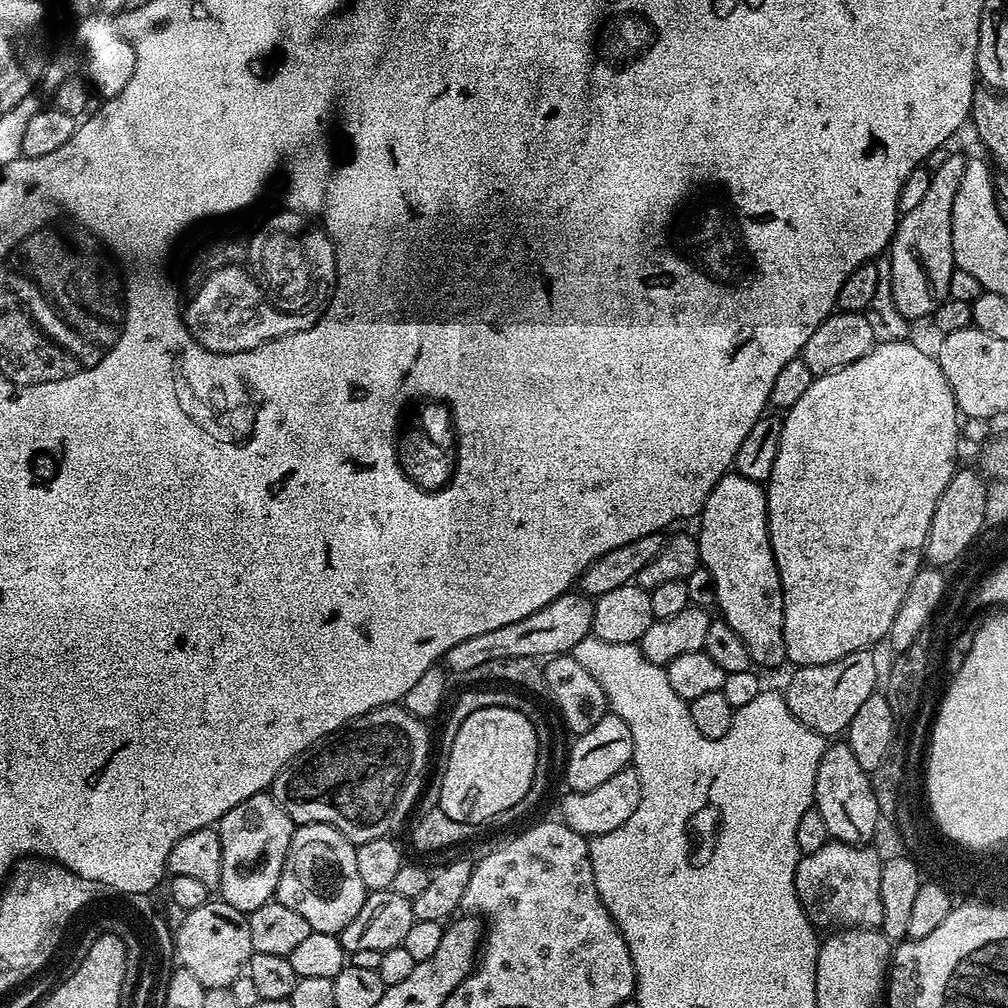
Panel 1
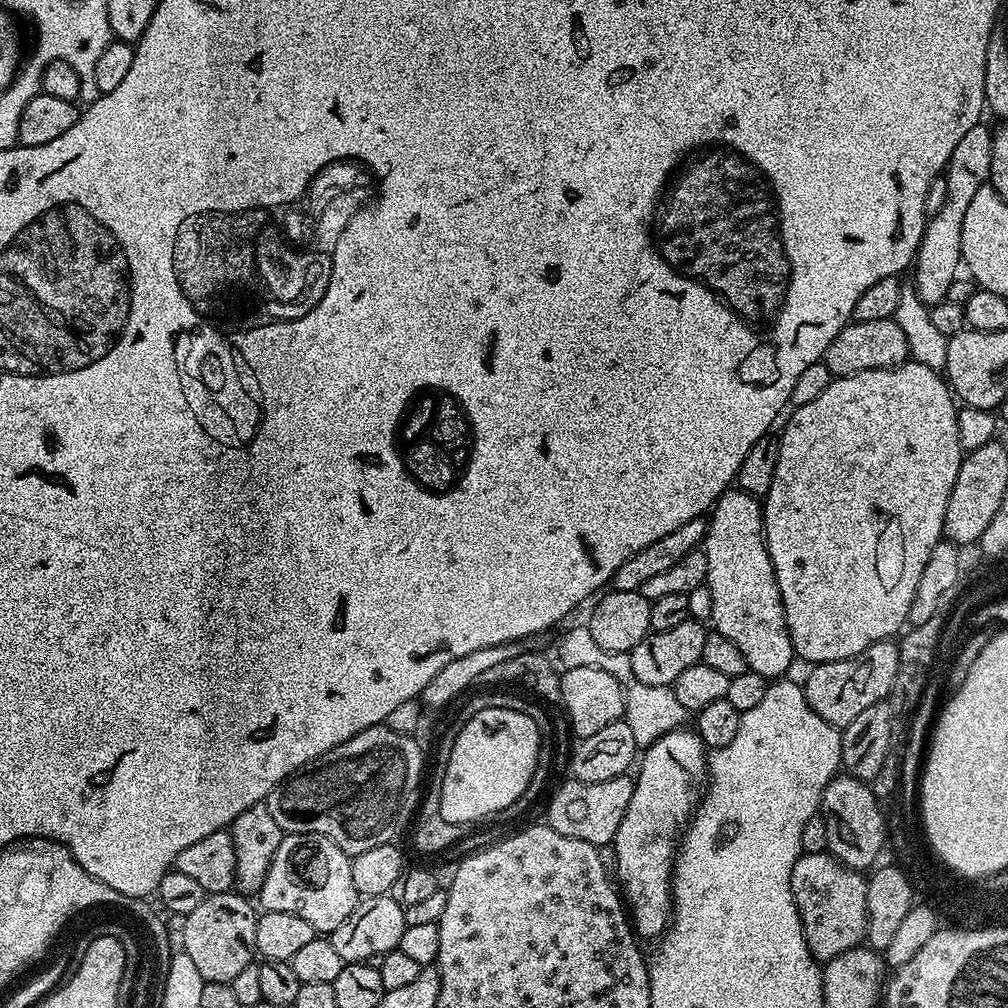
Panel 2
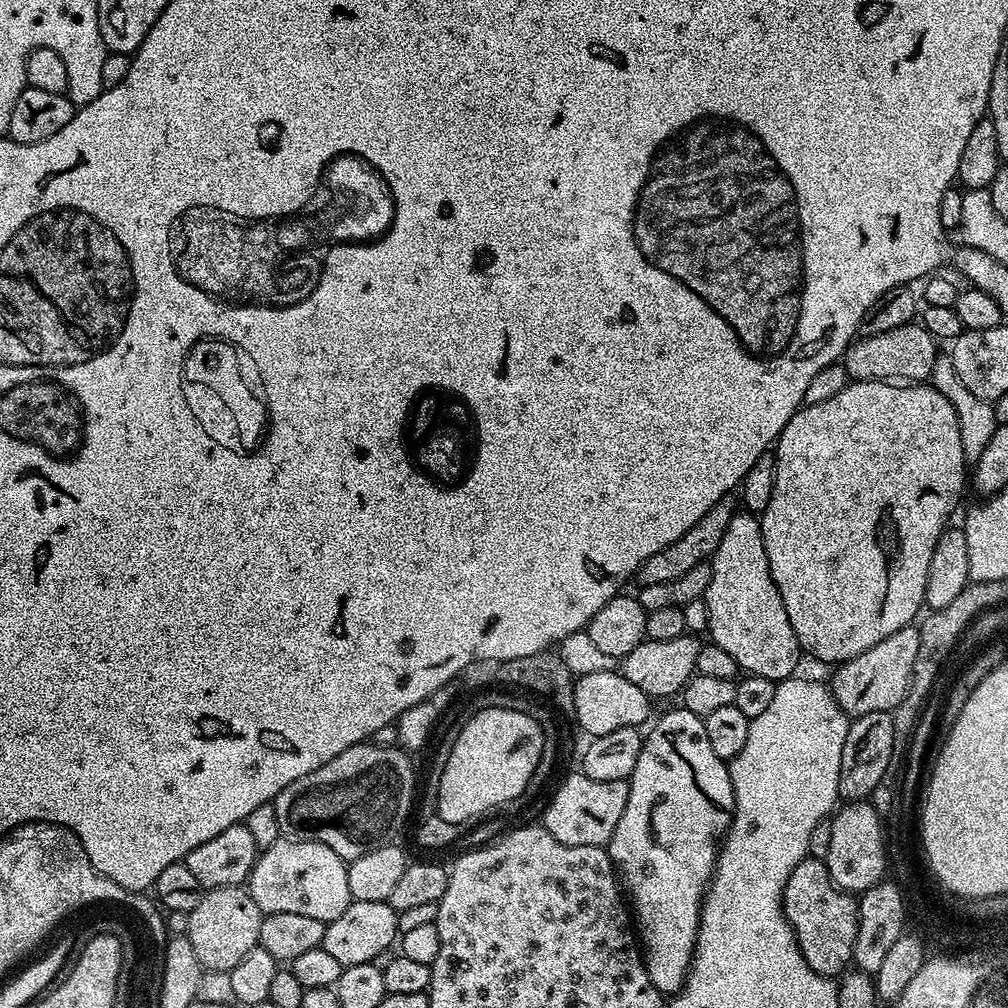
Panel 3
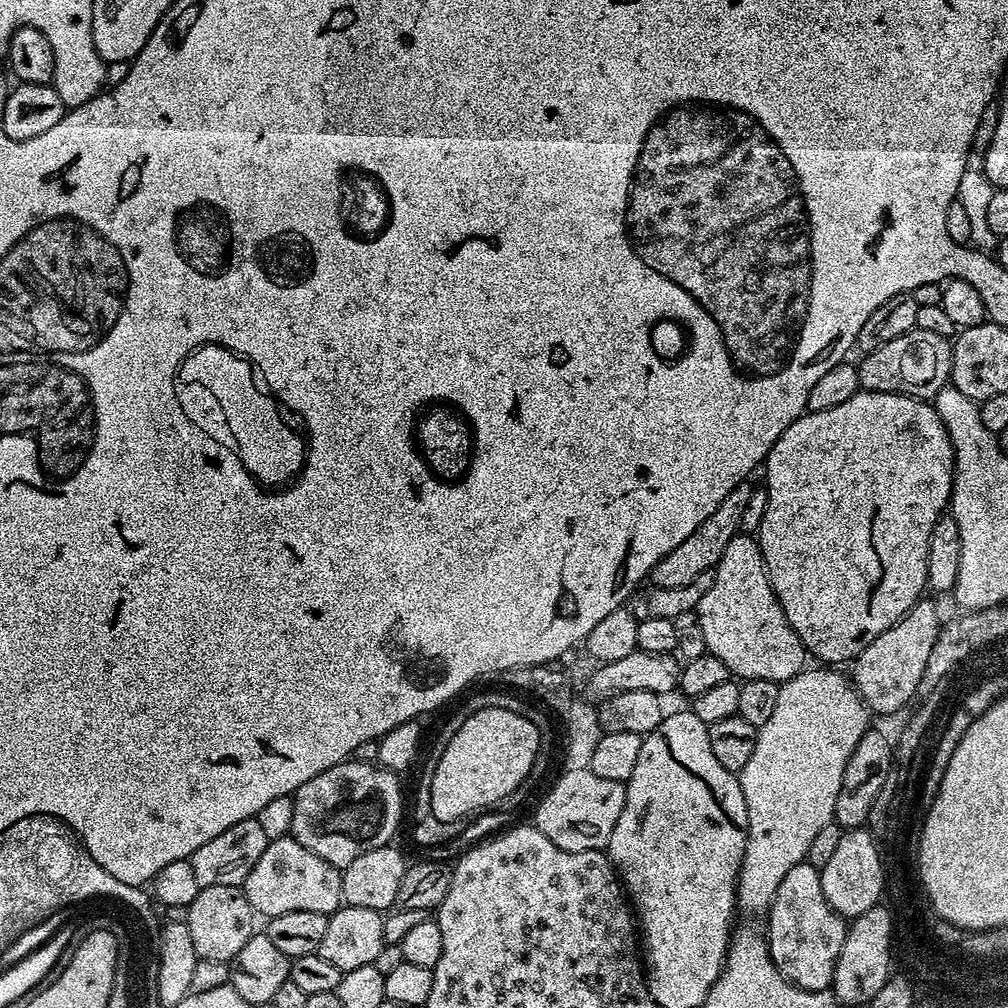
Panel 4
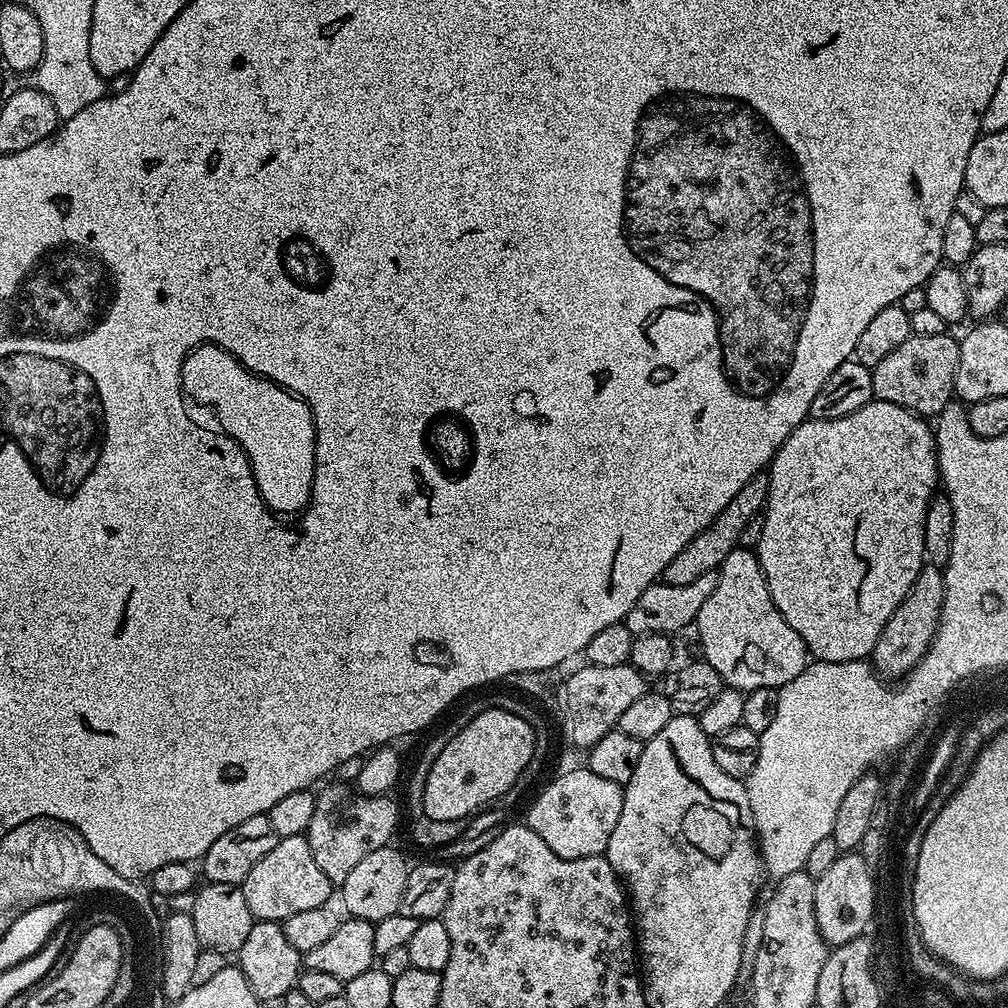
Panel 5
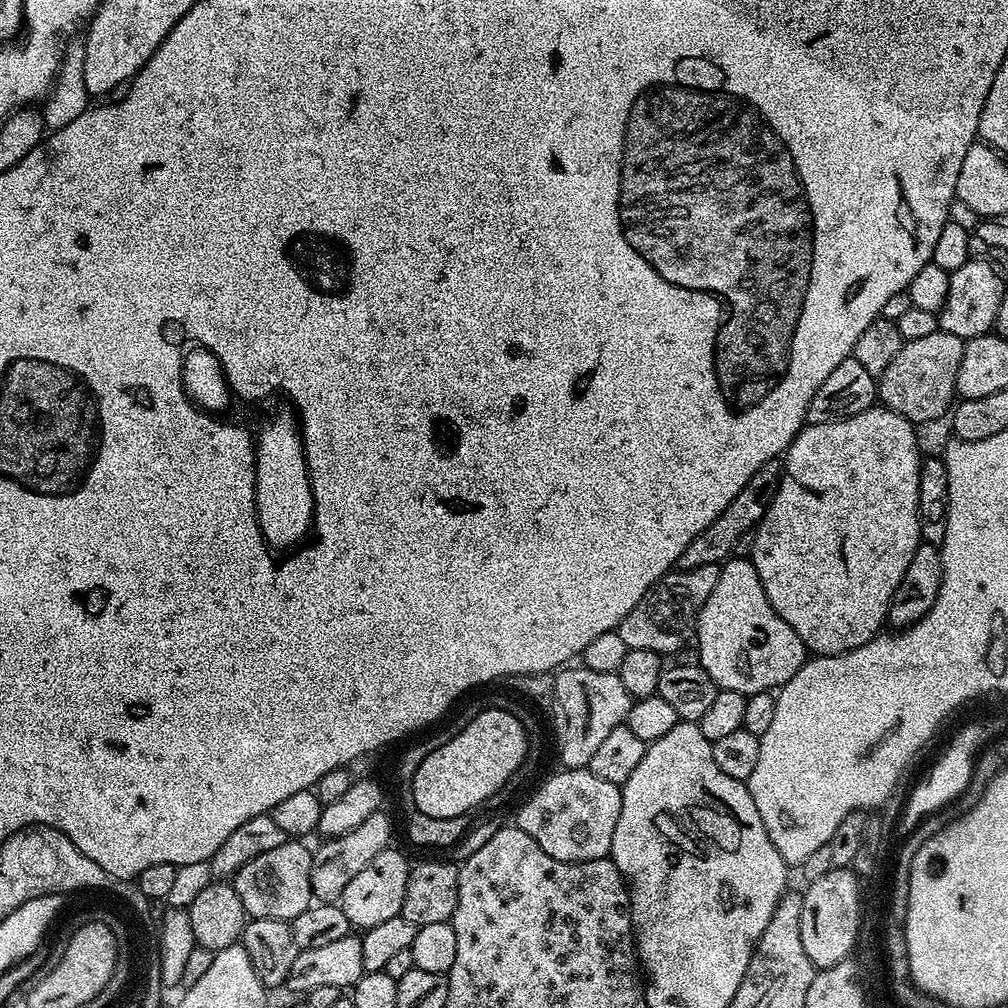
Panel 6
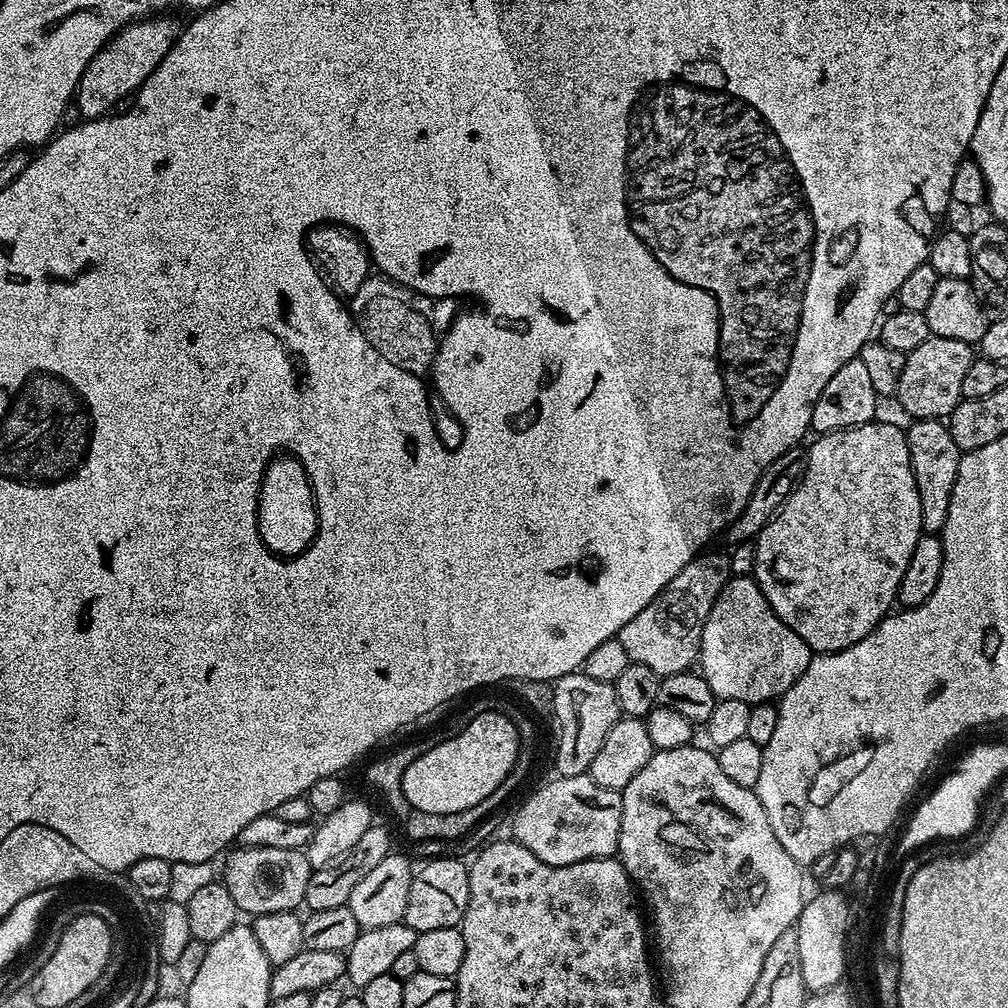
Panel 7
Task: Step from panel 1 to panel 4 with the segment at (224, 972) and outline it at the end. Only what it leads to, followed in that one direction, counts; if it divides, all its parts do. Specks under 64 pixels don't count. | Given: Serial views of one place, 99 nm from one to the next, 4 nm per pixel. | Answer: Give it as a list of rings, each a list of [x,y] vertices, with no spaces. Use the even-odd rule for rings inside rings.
[[[206,886],[200,889],[197,897],[188,905],[187,922],[190,938],[194,941],[194,950],[201,960],[210,962],[230,962],[250,942],[254,934],[252,928],[258,921],[257,913],[252,911],[243,887]]]

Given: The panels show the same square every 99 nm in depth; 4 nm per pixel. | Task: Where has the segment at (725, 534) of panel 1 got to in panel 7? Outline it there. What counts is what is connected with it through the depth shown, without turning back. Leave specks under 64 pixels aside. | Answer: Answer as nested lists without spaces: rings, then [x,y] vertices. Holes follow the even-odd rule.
[[[732,576],[718,594],[702,630],[698,671],[717,700],[738,698],[747,704],[766,704],[783,696],[806,670],[814,653],[774,614],[770,602],[749,576]]]

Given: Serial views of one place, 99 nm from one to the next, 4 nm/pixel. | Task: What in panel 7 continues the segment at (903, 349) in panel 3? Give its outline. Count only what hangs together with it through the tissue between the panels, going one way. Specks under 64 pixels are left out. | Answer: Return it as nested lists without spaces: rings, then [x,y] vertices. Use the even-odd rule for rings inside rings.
[[[931,335],[917,350],[906,354],[906,365],[899,378],[896,402],[914,420],[947,419],[963,399],[963,379],[976,358],[973,345],[958,339]]]

